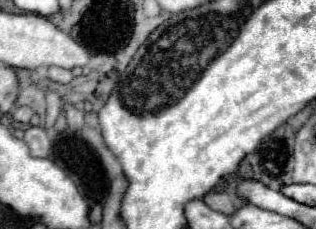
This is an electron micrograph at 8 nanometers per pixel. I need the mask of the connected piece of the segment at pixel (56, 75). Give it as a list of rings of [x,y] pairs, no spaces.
[[[49,67],[47,69],[47,77],[51,81],[57,81],[57,83],[69,83],[73,79],[71,71],[69,69],[61,69],[61,67]]]

